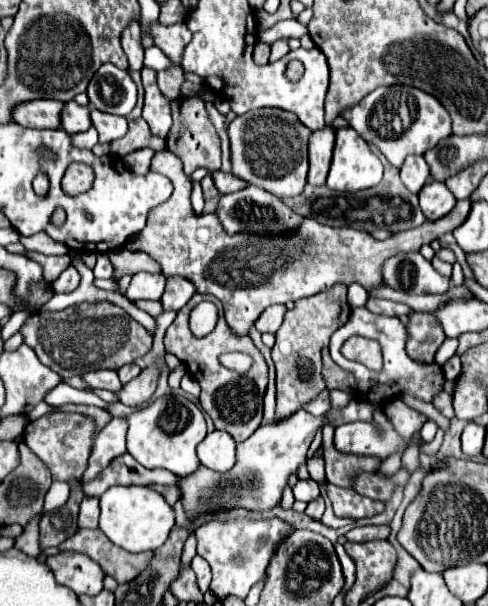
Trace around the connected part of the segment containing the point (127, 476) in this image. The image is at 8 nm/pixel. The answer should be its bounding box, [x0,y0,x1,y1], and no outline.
[82,452,178,496]

